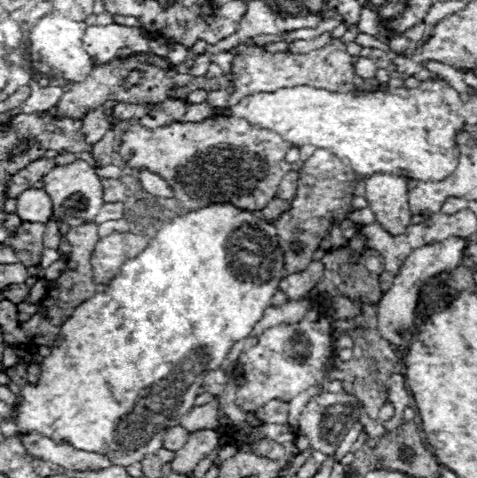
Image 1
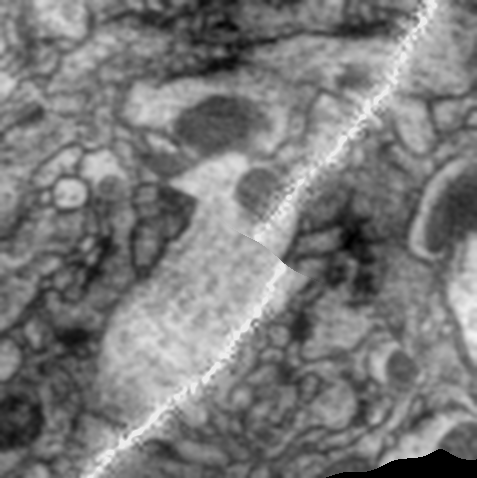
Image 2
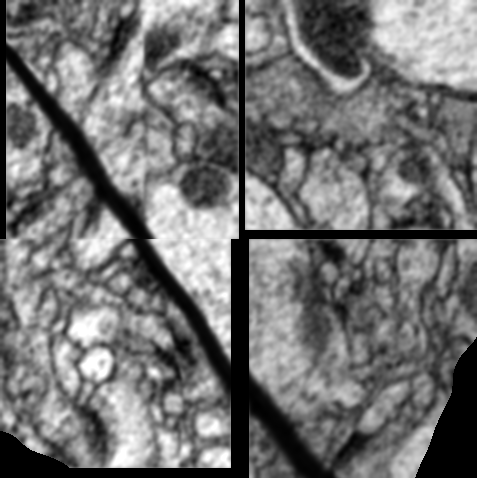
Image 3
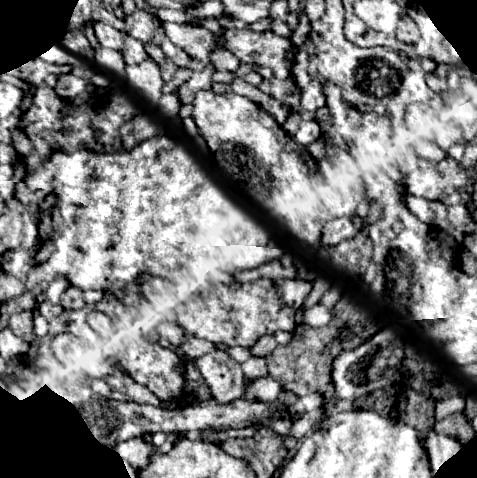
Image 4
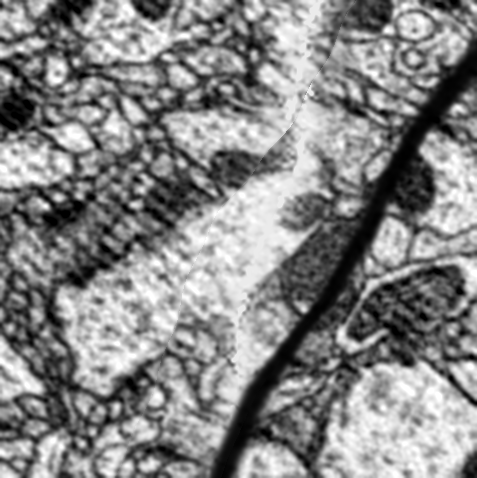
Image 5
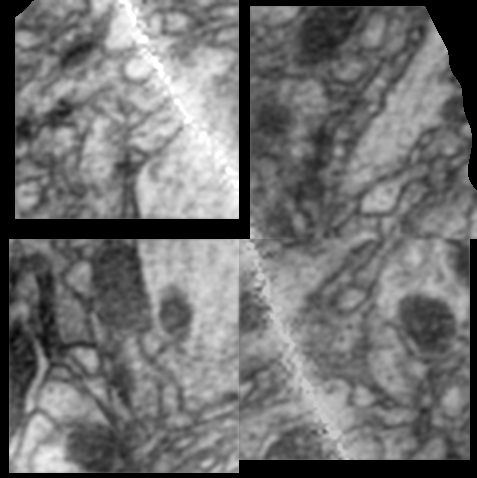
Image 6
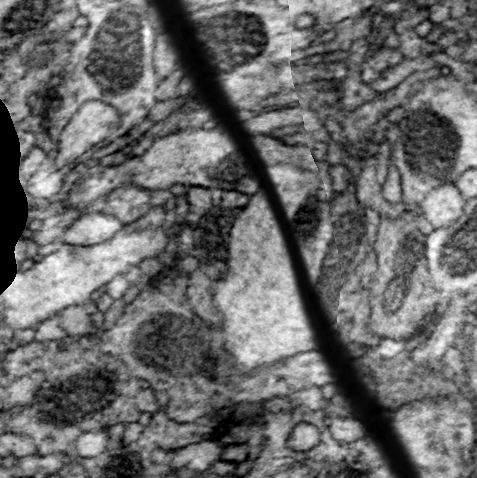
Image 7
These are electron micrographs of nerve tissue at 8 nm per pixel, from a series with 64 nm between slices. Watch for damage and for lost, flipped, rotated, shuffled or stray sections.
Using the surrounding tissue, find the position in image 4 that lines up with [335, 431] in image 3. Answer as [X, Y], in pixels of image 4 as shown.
[14, 255]

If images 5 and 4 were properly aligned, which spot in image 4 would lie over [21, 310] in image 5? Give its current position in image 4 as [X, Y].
[16, 172]

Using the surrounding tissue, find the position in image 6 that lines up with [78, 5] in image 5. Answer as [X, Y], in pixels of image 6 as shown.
[465, 259]

